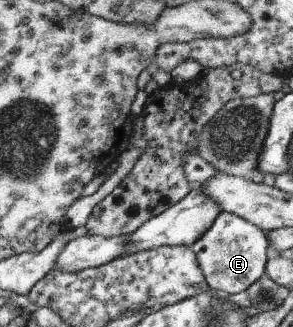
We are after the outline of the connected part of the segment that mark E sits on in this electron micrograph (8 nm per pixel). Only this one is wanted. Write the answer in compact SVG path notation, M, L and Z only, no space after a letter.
M220 212L212 226L190 248L209 287L228 295L248 290L265 274L268 245L268 235L258 226L246 222L236 214Z

